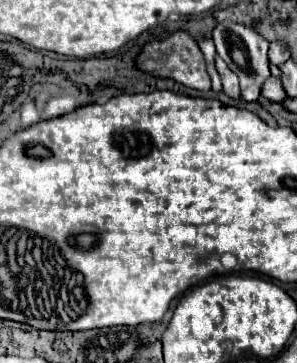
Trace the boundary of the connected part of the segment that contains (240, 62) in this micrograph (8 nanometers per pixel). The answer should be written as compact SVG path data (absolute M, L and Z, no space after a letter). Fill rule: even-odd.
M229 20L219 22L213 30L213 42L217 48L217 54L227 62L227 66L239 76L241 82L241 98L247 102L253 102L261 96L261 88L265 84L265 80L271 78L271 70L269 70L269 60L267 60L267 50L269 50L269 42L259 36L253 28L241 26L241 24L233 24Z

